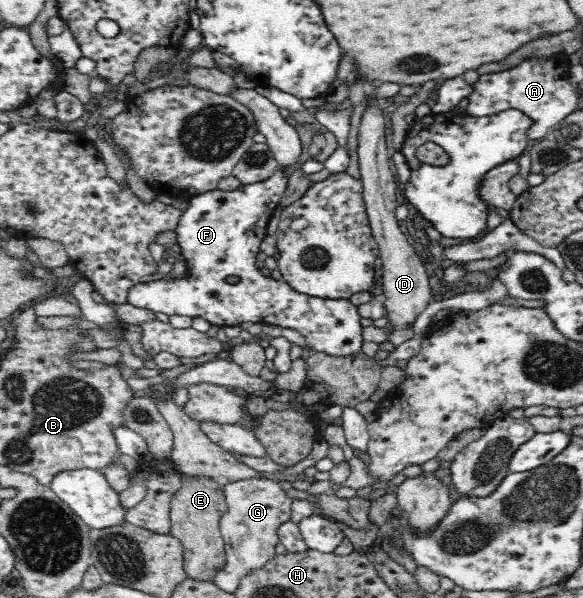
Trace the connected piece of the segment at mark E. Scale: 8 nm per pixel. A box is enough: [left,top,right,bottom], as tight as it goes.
[170,474,227,581]

